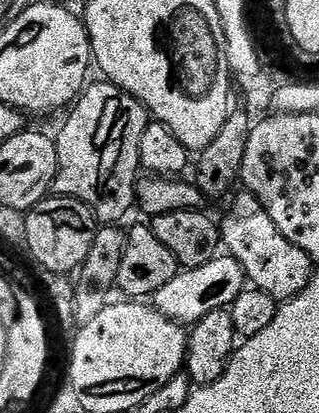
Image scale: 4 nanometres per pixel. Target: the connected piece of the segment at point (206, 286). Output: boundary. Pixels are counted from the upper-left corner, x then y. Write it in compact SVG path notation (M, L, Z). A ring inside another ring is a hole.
M220 254L213 261L200 267L180 270L173 277L157 289L153 297L153 306L165 317L180 325L198 325L209 313L214 311L227 311L235 298L245 289L245 276L243 267L232 255Z

